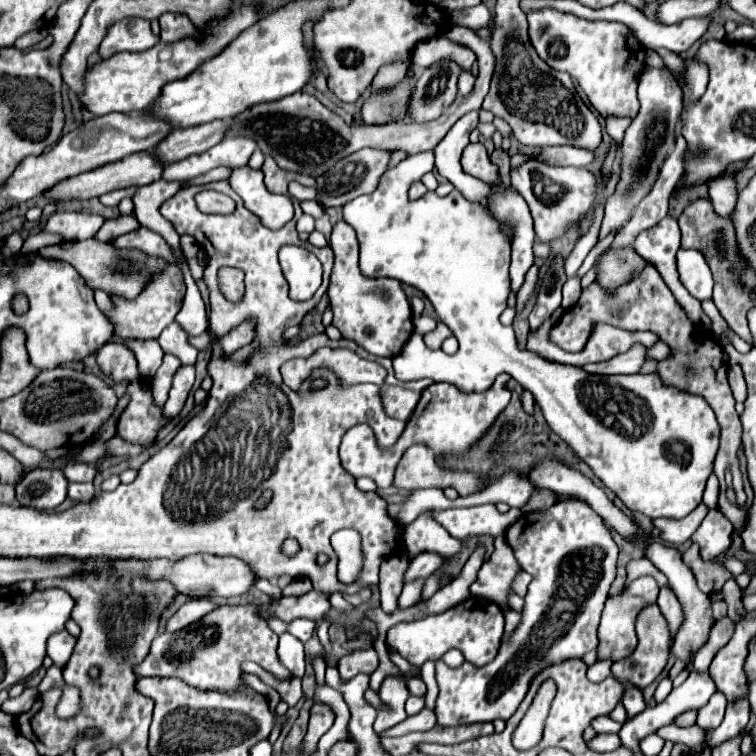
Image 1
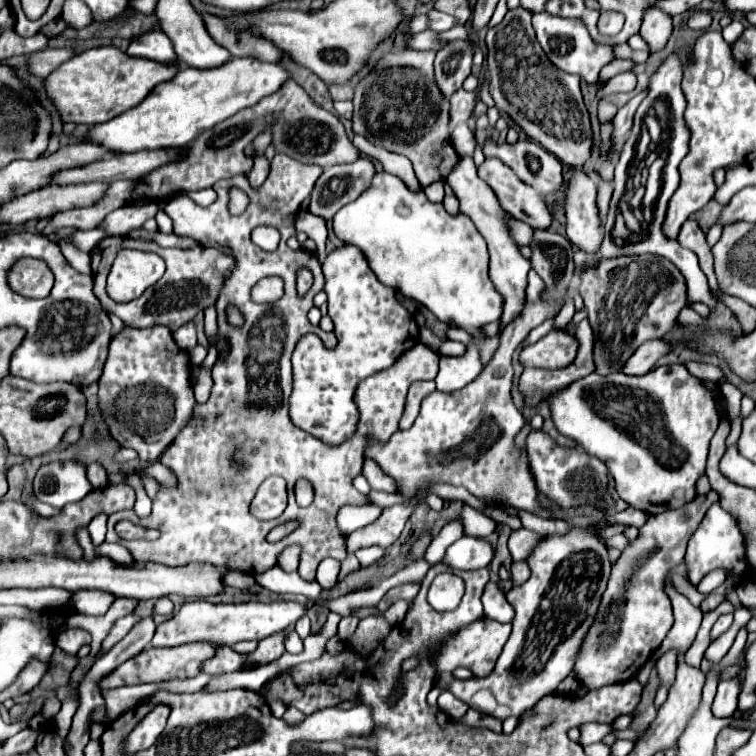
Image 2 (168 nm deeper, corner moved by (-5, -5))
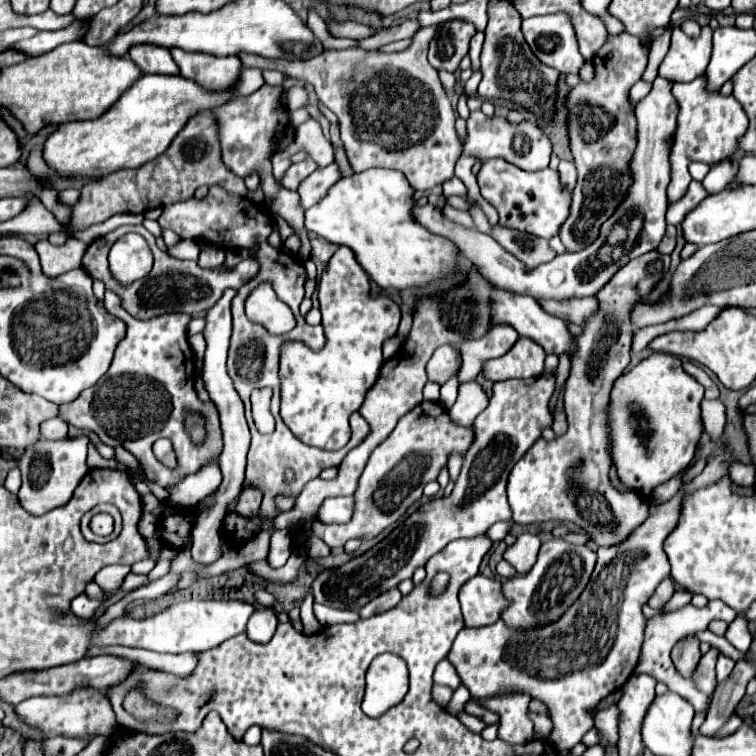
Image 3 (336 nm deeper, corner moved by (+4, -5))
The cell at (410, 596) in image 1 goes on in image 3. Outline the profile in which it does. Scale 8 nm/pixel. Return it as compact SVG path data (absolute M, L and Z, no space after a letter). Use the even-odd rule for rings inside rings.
M314 603L314 617L326 627L326 625L332 625L332 623L358 621L358 611L338 611L338 609L328 609L320 603Z

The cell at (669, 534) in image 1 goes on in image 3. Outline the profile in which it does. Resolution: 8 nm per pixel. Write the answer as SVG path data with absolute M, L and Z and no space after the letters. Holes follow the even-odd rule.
M724 453L716 459L712 459L704 471L688 485L678 491L676 497L670 501L656 505L650 509L650 517L646 523L642 523L626 543L616 547L600 547L598 549L598 561L594 567L594 573L582 591L582 595L570 605L560 621L548 623L544 627L536 629L510 629L502 619L496 621L490 627L478 627L478 629L462 629L448 653L450 663L456 667L462 685L470 691L472 699L490 699L498 695L512 695L512 693L526 693L532 699L538 699L546 705L548 717L552 719L552 733L548 737L548 743L558 749L572 749L586 731L592 729L592 717L588 715L590 709L594 709L604 697L608 697L612 691L618 691L628 677L634 671L634 665L638 663L638 653L642 647L644 637L644 625L646 617L642 615L642 605L650 599L650 593L658 587L662 579L670 575L670 563L666 561L666 553L662 549L662 541L666 539L666 533L674 529L674 521L678 521L680 513L680 501L684 493L692 493L694 489L700 489L702 485L708 485L710 481L716 481L718 475L728 475L728 461L734 461L730 453Z

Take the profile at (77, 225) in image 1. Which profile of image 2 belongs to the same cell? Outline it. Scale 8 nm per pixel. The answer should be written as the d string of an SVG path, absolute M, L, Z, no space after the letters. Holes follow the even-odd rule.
M149 203L143 207L125 205L109 213L97 229L105 231L107 235L127 235L131 229L141 227L147 219L155 217L155 213L157 213L157 203Z

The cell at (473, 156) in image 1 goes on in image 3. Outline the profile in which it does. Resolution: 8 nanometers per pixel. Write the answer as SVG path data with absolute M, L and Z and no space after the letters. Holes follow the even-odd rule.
M488 159L478 173L478 185L482 197L496 207L502 227L552 239L570 215L572 193L560 183L560 173L550 167L540 171L524 171L504 159Z

